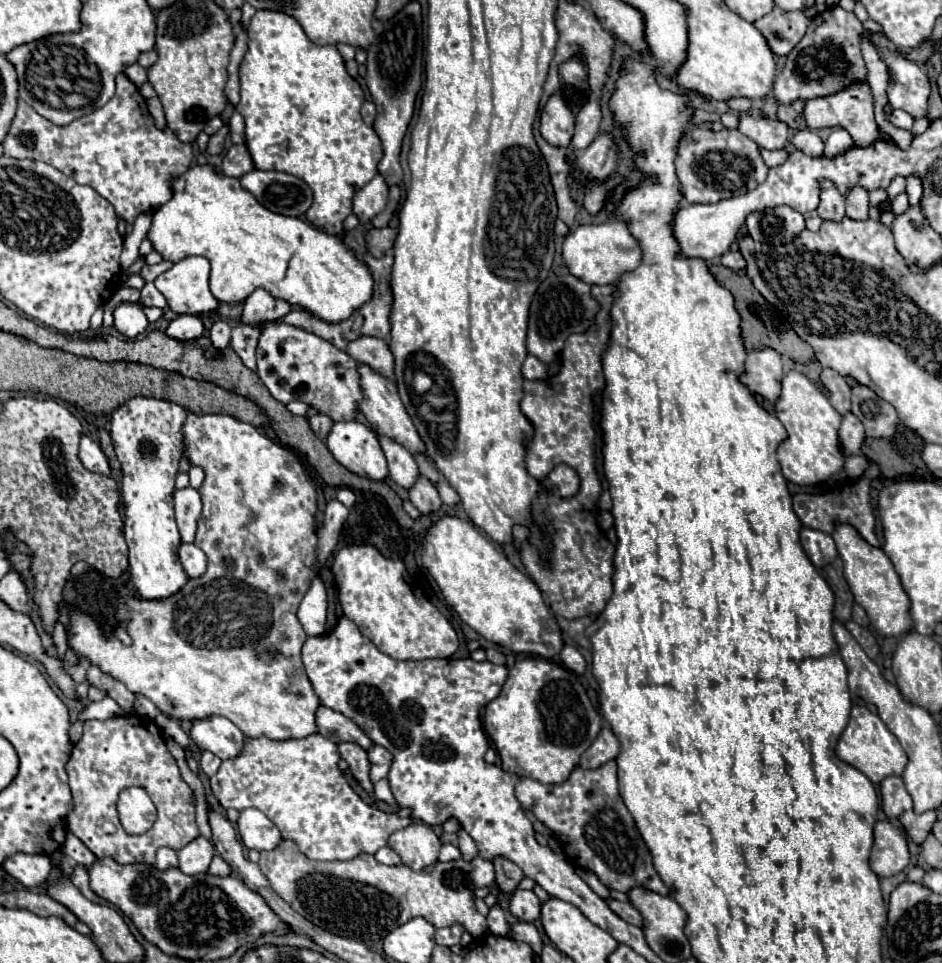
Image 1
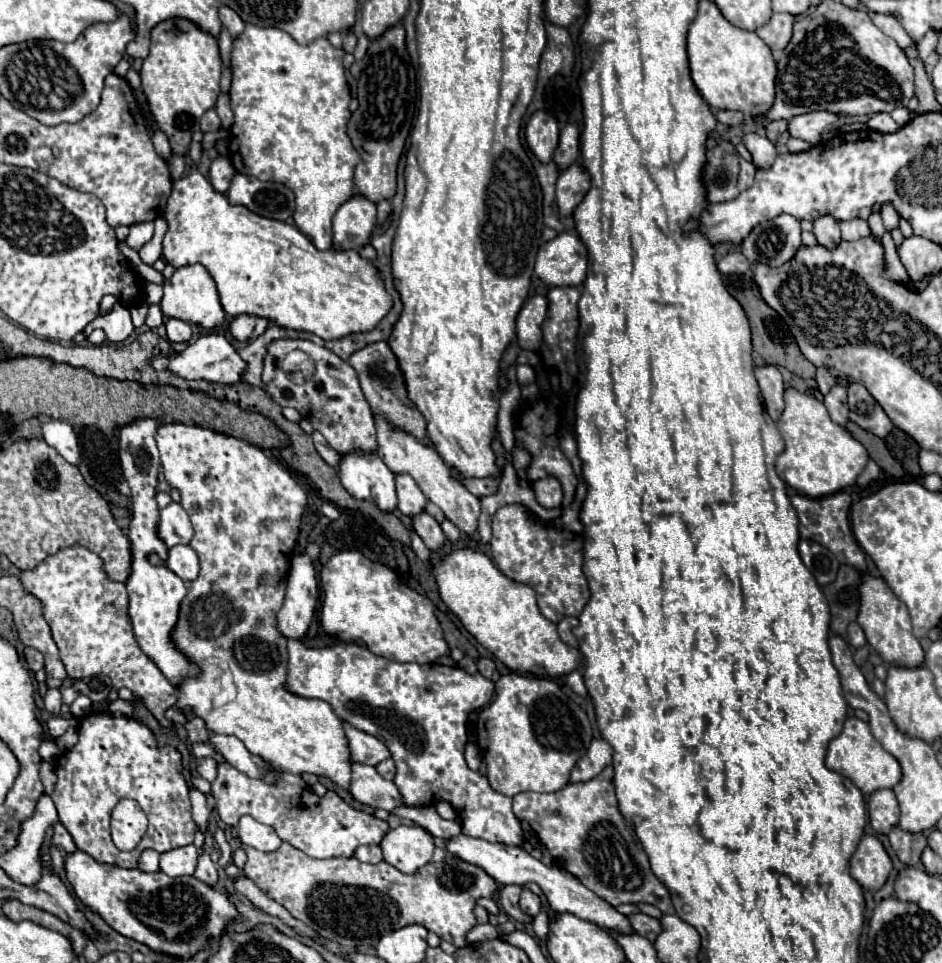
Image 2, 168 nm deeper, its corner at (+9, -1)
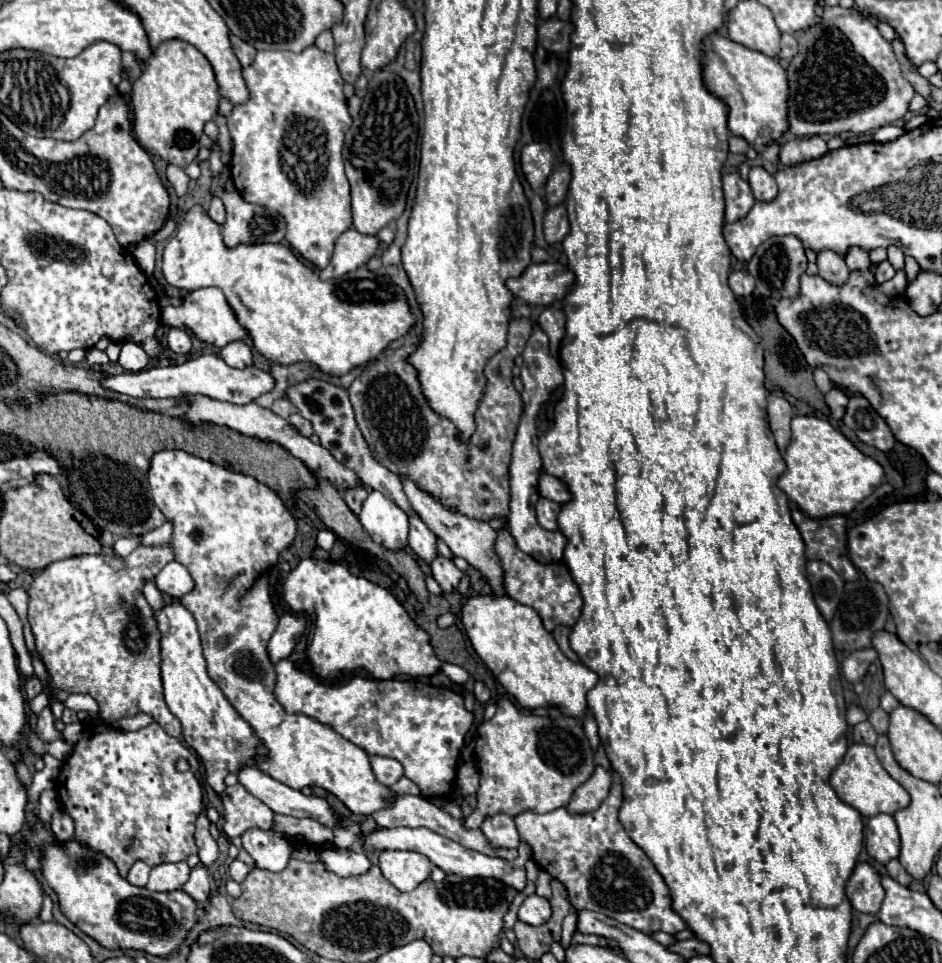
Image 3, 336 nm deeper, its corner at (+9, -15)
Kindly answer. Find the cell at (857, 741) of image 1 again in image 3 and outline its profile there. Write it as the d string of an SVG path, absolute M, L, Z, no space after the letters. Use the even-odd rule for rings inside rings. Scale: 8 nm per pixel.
M851 744L847 748L843 762L831 774L829 784L833 786L833 790L845 804L853 806L863 816L875 816L881 812L895 814L897 810L901 810L909 804L907 790L885 772L885 768L881 766L881 762L875 756L875 750L867 744Z

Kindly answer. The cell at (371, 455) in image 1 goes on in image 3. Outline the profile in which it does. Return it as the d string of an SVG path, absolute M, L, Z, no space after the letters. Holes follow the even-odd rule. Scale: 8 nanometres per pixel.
M369 490L357 518L369 536L387 550L407 546L407 514L385 494Z

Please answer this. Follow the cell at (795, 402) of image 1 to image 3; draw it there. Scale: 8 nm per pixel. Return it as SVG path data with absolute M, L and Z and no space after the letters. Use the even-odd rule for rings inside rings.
M793 416L791 442L783 454L787 464L777 486L811 518L849 514L867 498L883 480L883 468L869 456L861 454L839 430L827 420L815 416Z

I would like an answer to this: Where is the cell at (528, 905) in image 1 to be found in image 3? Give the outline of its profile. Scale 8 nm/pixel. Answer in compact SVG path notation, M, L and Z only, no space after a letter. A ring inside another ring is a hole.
M529 896L523 900L523 906L519 908L519 914L517 918L525 924L531 924L531 926L541 926L545 924L549 918L551 918L551 906L547 902L547 898L541 898L541 896Z

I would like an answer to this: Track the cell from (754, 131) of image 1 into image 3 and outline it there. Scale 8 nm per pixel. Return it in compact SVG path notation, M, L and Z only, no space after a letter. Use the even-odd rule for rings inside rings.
M763 166L751 168L749 186L753 190L755 200L773 200L777 196L777 182Z

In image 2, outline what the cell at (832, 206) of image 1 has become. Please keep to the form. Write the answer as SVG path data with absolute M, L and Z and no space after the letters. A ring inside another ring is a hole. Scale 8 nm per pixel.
M829 214L817 218L813 222L813 234L817 238L817 244L825 246L825 248L837 248L841 244L841 230L839 224L833 222L833 218L829 218Z

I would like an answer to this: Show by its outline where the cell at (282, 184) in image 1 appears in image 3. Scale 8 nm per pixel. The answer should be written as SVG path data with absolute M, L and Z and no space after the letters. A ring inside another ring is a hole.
M225 190L221 200L227 210L223 240L227 246L239 242L281 242L285 238L285 218L279 212L249 204L237 190Z

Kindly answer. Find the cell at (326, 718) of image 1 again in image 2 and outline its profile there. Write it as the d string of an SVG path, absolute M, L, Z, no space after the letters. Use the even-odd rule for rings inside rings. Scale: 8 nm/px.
M343 724L343 726L345 726L345 734L349 738L349 748L351 748L355 762L377 766L379 762L391 758L389 748L381 740L377 740L375 736L365 734L365 732L349 726L349 724Z

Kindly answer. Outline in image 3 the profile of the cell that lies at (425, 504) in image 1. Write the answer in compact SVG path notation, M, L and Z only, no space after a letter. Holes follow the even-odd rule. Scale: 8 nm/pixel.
M435 556L431 560L431 574L445 592L453 592L459 586L459 580L463 576L463 572L449 558L443 556Z

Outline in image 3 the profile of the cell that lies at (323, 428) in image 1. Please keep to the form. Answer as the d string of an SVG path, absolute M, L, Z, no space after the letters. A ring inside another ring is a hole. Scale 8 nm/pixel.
M357 484L357 486L353 486L353 488L345 488L345 492L343 492L341 496L343 496L343 500L347 502L347 506L357 514L359 508L361 508L361 502L363 502L365 496L367 496L367 488L365 488L363 484Z

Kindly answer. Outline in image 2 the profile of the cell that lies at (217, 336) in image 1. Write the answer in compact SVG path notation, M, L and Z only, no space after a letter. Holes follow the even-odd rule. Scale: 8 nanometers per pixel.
M223 334L201 336L197 342L189 344L181 352L181 356L155 356L151 360L151 366L157 372L167 370L167 372L171 372L179 378L185 378L185 380L207 380L213 384L227 384L227 386L239 384L243 380L243 374L247 372L245 360L237 354L237 350L229 344L229 340Z

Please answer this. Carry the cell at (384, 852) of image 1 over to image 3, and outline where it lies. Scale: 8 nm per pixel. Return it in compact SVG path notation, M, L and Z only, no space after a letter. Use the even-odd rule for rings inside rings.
M337 846L323 848L321 862L325 864L327 870L335 872L337 876L359 876L371 868L371 862L363 852L341 850Z

